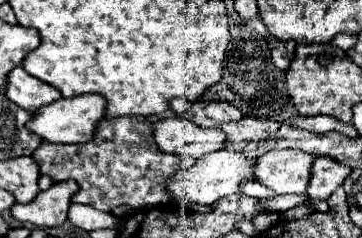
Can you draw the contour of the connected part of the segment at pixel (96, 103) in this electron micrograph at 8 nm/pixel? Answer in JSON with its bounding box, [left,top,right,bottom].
[26,94,106,144]

